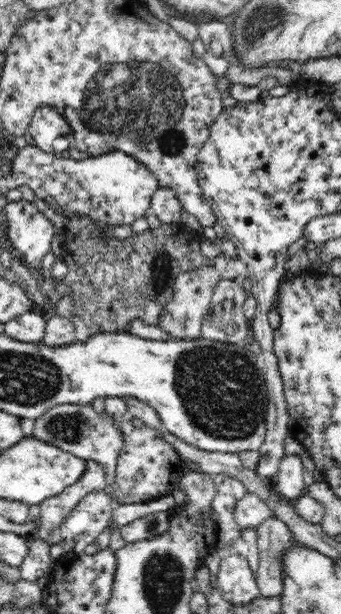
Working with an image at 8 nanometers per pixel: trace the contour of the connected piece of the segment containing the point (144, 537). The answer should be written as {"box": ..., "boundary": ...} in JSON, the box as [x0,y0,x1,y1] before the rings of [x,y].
{"box":[119,511,173,544],"boundary":[[[159,511],[159,513],[151,513],[147,517],[137,519],[121,527],[119,531],[127,544],[142,543],[142,541],[149,541],[149,539],[167,534],[173,518],[171,512]]]}

